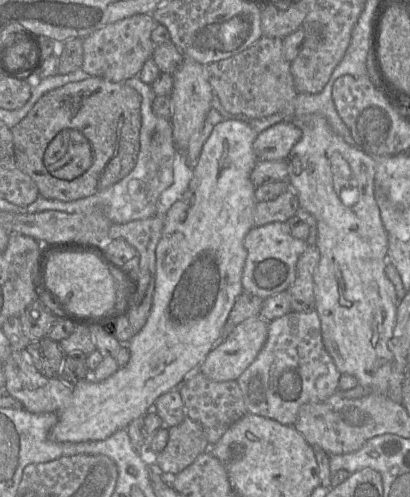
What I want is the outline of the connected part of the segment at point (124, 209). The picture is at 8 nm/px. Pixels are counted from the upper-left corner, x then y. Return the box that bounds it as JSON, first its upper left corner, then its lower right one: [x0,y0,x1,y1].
[26,77,176,224]

